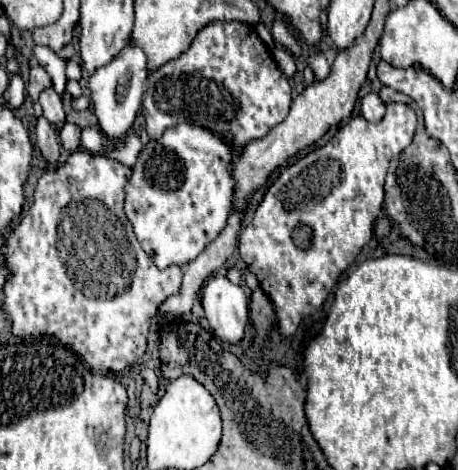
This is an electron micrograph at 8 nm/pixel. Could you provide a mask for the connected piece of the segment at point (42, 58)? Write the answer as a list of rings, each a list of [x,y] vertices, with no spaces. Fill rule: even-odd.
[[[39,45],[33,47],[33,57],[47,69],[47,73],[51,75],[55,91],[59,93],[59,97],[63,97],[65,83],[67,83],[67,79],[65,79],[65,61],[59,59],[49,47],[39,47]]]

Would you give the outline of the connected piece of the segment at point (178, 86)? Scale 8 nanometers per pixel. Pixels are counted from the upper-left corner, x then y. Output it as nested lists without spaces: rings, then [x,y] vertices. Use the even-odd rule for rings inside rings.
[[[217,21],[201,29],[185,53],[151,71],[143,97],[143,115],[147,119],[149,137],[159,137],[163,129],[179,121],[187,121],[193,125],[203,125],[207,129],[215,129],[215,133],[231,137],[231,141],[239,141],[241,151],[249,141],[267,135],[271,127],[283,121],[289,113],[289,105],[291,83],[277,67],[269,49],[257,37],[255,29],[237,21]]]

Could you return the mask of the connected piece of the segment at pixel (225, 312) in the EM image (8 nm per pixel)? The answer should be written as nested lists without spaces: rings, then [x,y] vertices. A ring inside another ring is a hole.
[[[223,273],[213,275],[201,295],[205,317],[217,337],[227,343],[239,343],[247,323],[247,297],[239,285],[233,285]]]

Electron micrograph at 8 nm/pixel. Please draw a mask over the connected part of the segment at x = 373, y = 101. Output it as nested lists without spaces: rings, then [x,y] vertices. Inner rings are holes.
[[[369,93],[361,99],[361,115],[367,121],[381,121],[385,115],[385,103],[377,97],[377,93]]]

